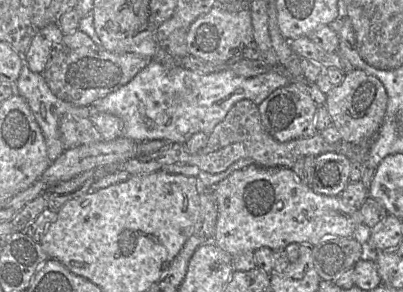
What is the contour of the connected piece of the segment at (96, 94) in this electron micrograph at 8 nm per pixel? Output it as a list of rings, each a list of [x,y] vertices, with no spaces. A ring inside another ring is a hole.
[[[78,29],[64,35],[42,74],[58,98],[78,107],[87,107],[127,84],[153,59],[155,57],[135,52],[109,52],[96,45],[86,33]]]

